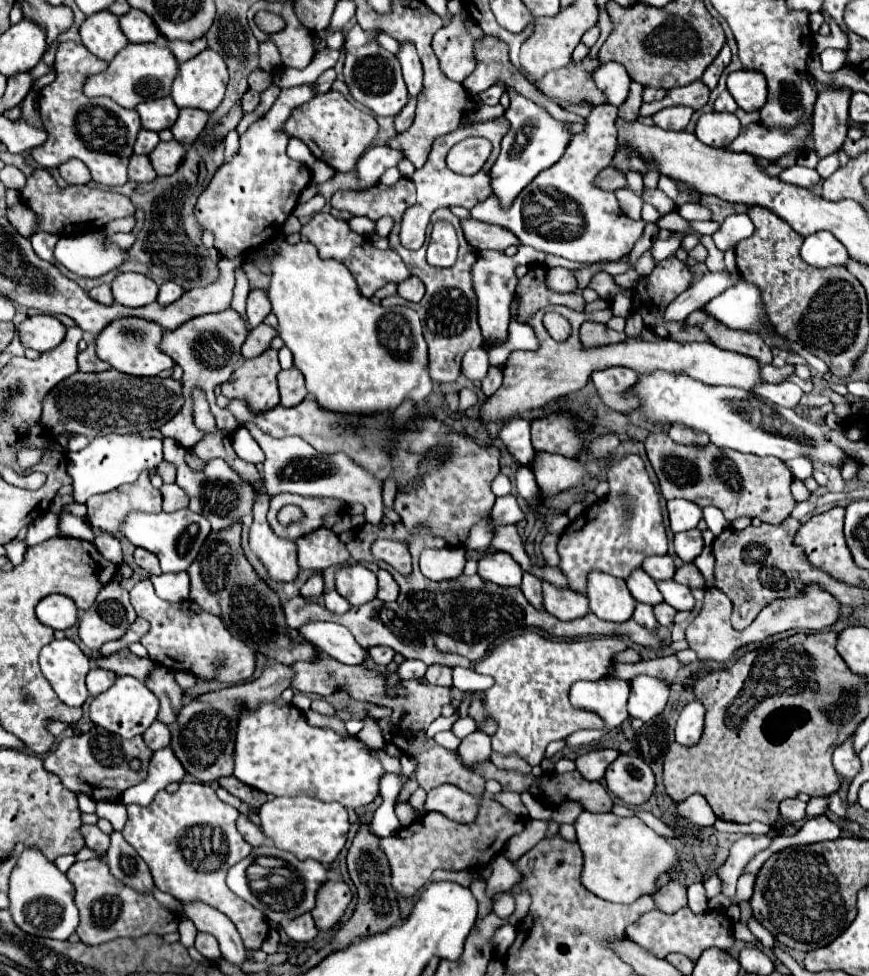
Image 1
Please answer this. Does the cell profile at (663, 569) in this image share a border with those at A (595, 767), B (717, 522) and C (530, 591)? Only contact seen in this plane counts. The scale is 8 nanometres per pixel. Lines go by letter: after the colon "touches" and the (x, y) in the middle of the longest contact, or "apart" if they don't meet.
A: apart
B: apart
C: apart

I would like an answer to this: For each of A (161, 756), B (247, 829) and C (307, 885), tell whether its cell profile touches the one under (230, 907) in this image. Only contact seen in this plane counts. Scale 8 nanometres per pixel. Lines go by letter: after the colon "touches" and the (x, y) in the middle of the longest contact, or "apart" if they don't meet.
A: touches (149, 803)
B: touches (240, 832)
C: touches (241, 897)

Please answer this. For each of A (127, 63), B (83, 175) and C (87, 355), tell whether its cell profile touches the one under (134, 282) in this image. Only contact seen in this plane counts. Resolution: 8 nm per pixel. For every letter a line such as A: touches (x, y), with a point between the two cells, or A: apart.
A: apart
B: apart
C: apart

